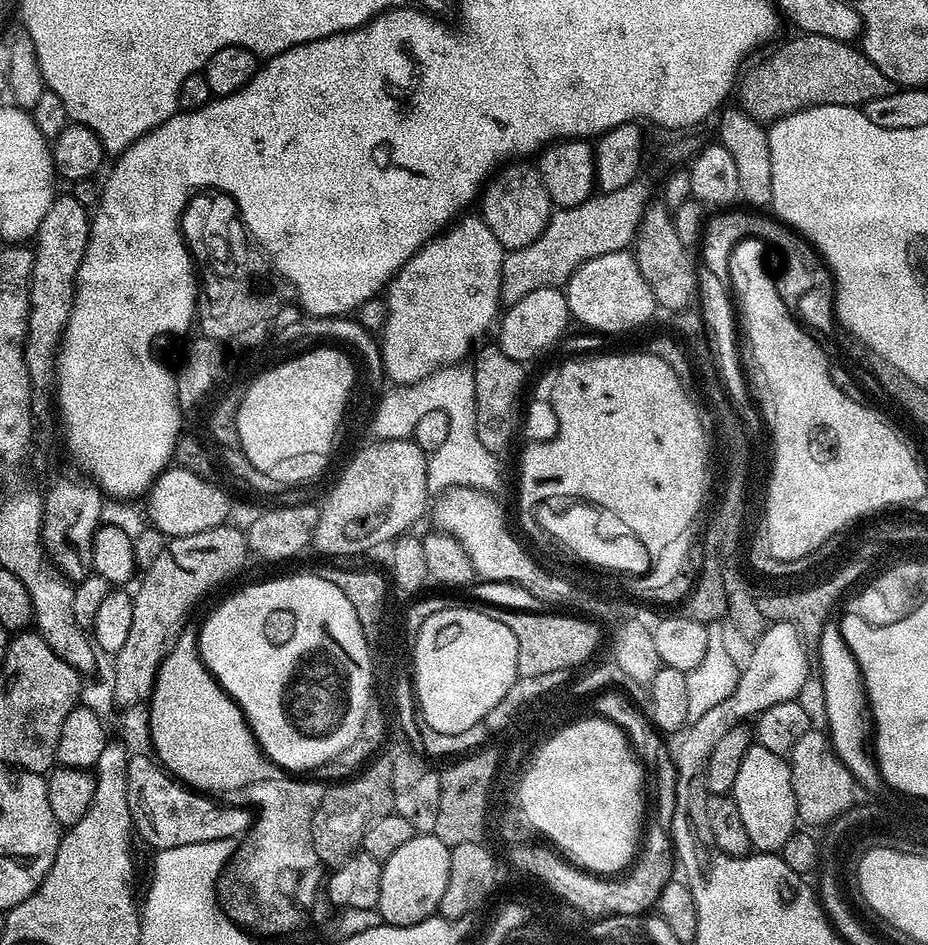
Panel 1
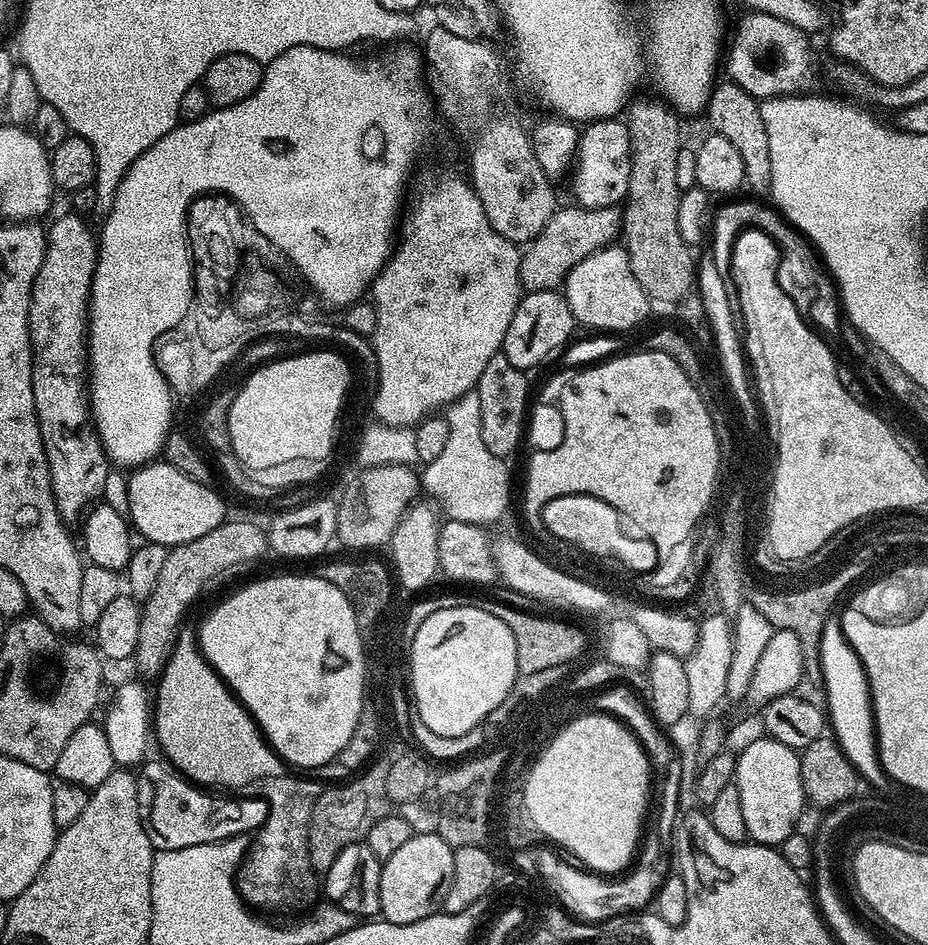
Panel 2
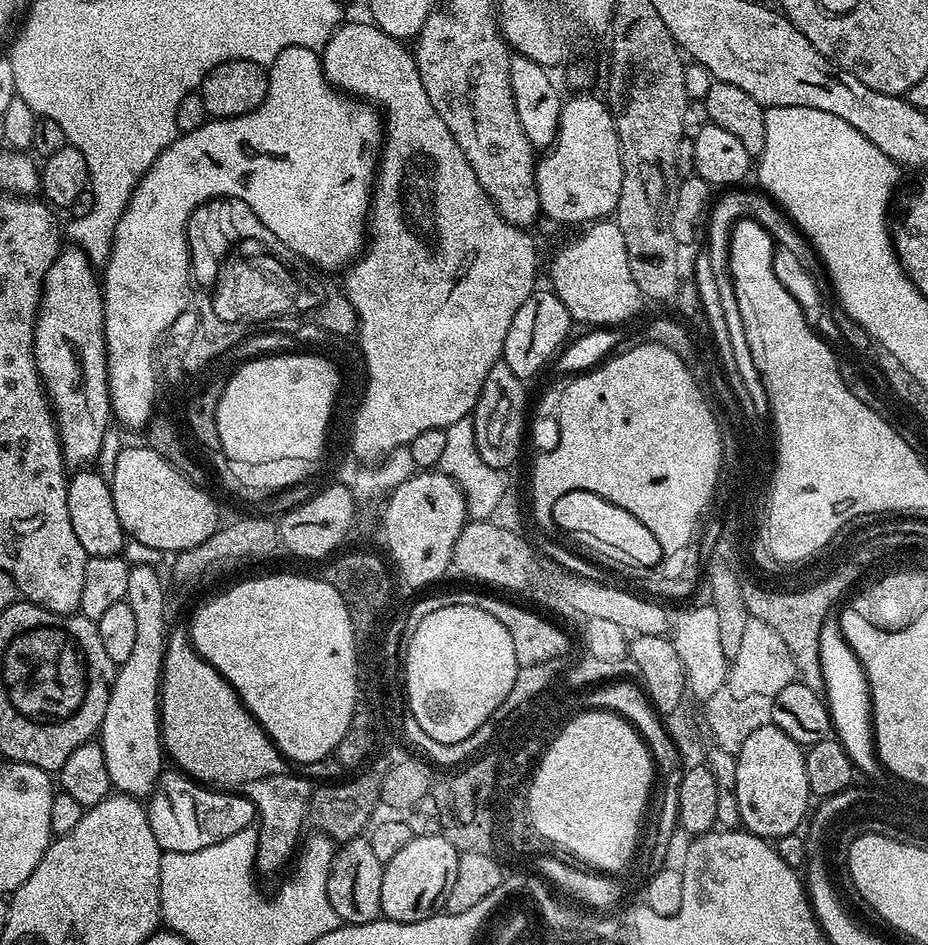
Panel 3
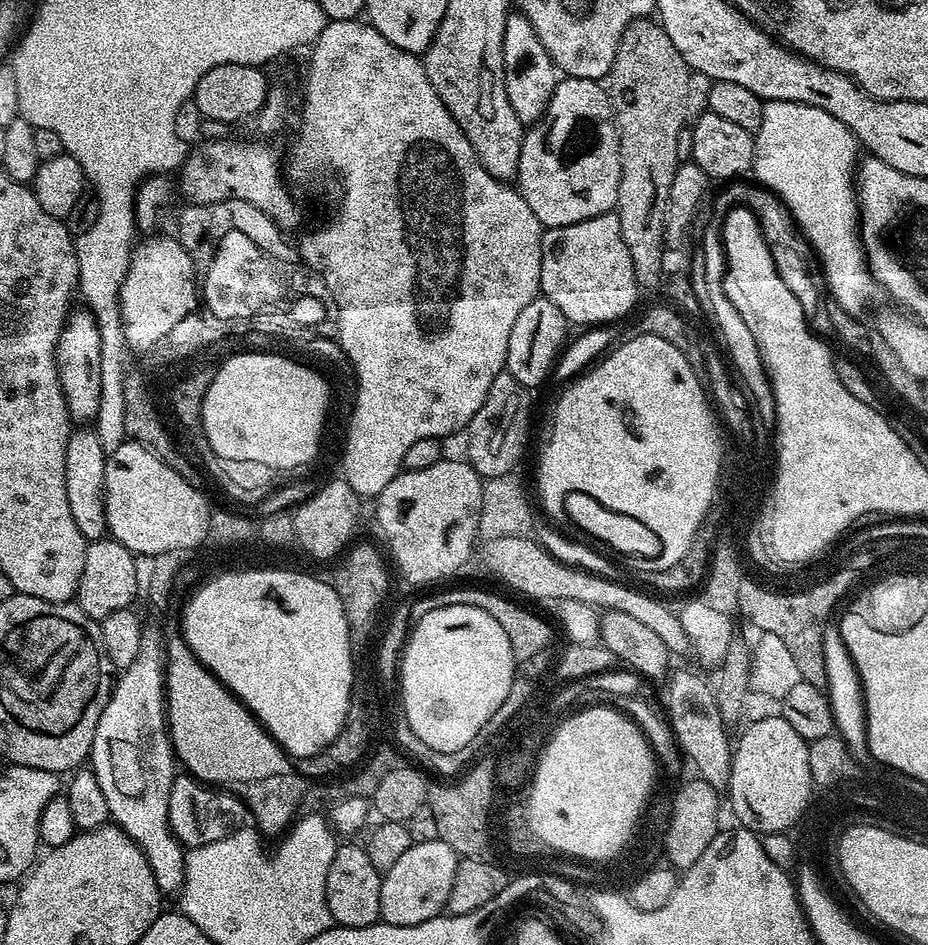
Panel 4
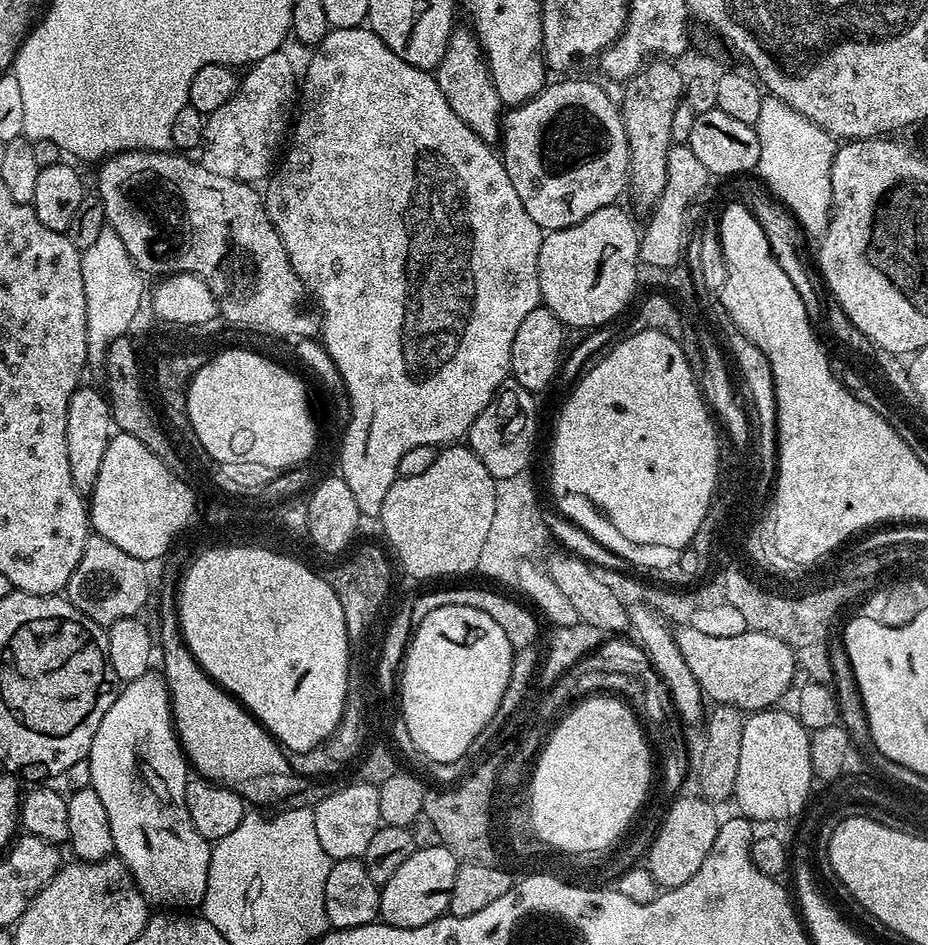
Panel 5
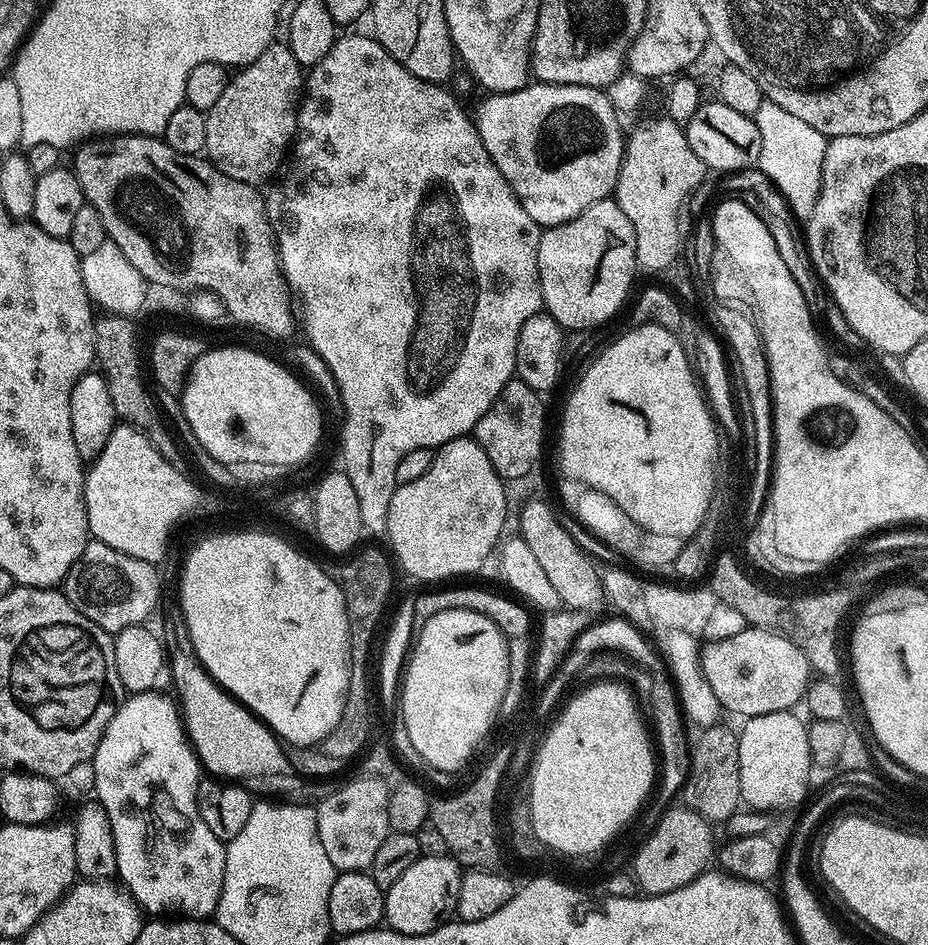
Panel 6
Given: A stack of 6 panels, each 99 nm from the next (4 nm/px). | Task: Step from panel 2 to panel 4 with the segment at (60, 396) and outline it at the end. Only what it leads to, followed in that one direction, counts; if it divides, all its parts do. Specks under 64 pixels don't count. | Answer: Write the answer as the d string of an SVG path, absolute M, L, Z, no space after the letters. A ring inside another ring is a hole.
M69 311L68 321L56 343L56 369L69 416L76 422L92 422L98 414L98 397L102 395L100 335L91 312L76 311Z

